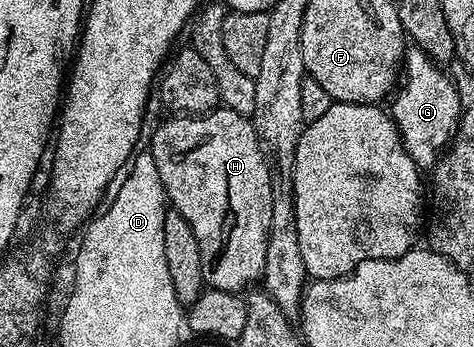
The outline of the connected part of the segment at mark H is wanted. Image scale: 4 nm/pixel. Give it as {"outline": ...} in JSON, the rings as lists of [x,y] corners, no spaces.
{"outline":[[[222,106],[216,108],[213,112],[201,116],[175,114],[167,119],[171,120],[165,121],[152,134],[151,145],[149,145],[153,162],[157,162],[157,174],[161,174],[163,191],[167,193],[170,207],[176,208],[181,214],[181,218],[185,218],[185,222],[189,222],[189,226],[193,226],[193,235],[197,237],[197,246],[201,250],[204,285],[207,288],[216,288],[222,292],[242,293],[244,290],[250,289],[263,275],[265,254],[267,253],[267,231],[269,230],[269,220],[271,218],[271,211],[273,210],[273,190],[271,189],[273,168],[269,163],[268,157],[265,155],[264,149],[261,147],[259,137],[255,134],[255,125],[248,117],[237,114],[233,110]]]}

